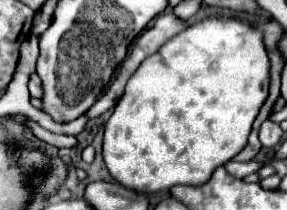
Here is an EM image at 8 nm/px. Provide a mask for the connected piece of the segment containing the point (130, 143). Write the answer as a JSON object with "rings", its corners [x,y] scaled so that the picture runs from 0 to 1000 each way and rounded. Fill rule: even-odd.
{"rings":[[[711,81],[578,195],[523,281],[502,281],[439,395],[439,443],[362,614],[362,776],[383,833],[439,900],[516,919],[606,881],[718,871],[753,795],[850,710],[878,586],[927,481],[934,405],[941,281],[892,110],[843,81]]]}

